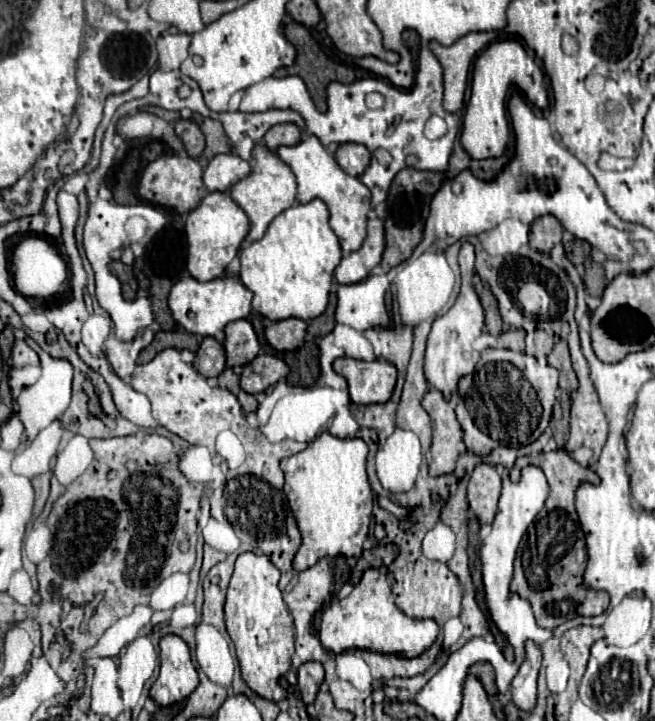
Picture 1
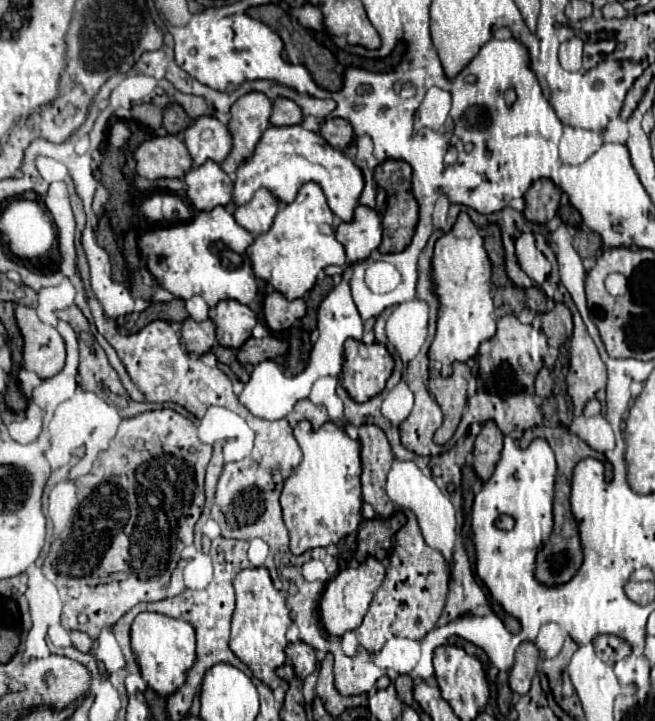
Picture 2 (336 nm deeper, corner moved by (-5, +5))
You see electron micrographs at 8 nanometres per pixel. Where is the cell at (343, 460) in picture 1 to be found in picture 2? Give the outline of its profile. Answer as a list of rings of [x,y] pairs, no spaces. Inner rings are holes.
[[[299,422],[293,430],[301,450],[303,450],[303,460],[297,468],[297,472],[293,476],[289,476],[285,480],[283,492],[281,492],[281,508],[283,508],[283,520],[289,528],[289,536],[291,536],[291,552],[295,556],[303,554],[305,550],[317,548],[317,546],[329,546],[329,544],[337,544],[343,536],[347,536],[349,532],[357,530],[361,518],[361,446],[357,440],[351,440],[345,430],[341,430],[337,424],[333,422],[325,422],[319,430],[313,430],[309,426],[309,422]]]

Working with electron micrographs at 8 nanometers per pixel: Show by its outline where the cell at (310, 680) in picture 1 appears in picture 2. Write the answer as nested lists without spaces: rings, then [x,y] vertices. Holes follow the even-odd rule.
[[[295,642],[295,644],[287,644],[285,646],[285,654],[291,660],[295,674],[305,680],[311,672],[315,672],[317,668],[317,660],[315,660],[315,650],[305,644],[305,642]]]

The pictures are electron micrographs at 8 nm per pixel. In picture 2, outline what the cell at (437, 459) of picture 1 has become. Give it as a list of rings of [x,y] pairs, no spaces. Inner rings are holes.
[[[453,368],[453,374],[449,378],[443,378],[441,374],[431,374],[429,378],[429,390],[435,396],[435,400],[439,402],[441,410],[443,410],[443,424],[439,426],[439,430],[435,432],[435,442],[439,446],[443,446],[457,430],[465,404],[467,404],[467,380],[469,380],[471,368],[461,370],[461,368]]]

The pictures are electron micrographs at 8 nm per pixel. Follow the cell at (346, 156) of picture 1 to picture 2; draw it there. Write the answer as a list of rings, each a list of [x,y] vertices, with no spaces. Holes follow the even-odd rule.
[[[331,118],[331,120],[325,120],[321,124],[321,130],[319,134],[333,146],[333,148],[339,148],[339,150],[345,150],[353,138],[353,128],[347,120],[343,118]]]

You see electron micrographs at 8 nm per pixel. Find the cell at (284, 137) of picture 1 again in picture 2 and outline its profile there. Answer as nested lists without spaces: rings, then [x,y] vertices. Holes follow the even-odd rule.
[[[289,98],[273,100],[273,114],[271,114],[273,126],[293,126],[293,124],[301,124],[301,122],[303,122],[301,108],[293,100],[289,100]]]

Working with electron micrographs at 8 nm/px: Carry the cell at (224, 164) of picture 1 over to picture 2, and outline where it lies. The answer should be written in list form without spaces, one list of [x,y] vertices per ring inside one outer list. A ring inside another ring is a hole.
[[[201,116],[193,120],[185,132],[185,146],[193,158],[193,166],[201,166],[205,160],[223,162],[231,150],[231,138],[227,126],[215,116]]]

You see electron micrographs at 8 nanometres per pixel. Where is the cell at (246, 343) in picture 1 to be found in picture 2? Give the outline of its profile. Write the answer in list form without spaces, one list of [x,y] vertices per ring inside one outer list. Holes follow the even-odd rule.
[[[221,300],[209,310],[209,318],[217,326],[217,342],[235,350],[245,344],[245,338],[251,338],[251,330],[257,324],[255,312],[237,300]]]

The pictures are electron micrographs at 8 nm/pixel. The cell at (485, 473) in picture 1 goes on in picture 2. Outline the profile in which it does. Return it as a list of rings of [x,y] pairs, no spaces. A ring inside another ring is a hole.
[[[493,420],[485,422],[475,440],[475,450],[473,450],[473,456],[475,456],[473,468],[481,476],[483,482],[485,482],[485,478],[489,478],[489,474],[493,474],[501,448],[503,448],[501,430],[495,426]]]

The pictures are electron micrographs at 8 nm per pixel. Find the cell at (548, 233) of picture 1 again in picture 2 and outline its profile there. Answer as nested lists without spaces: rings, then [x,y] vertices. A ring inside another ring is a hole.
[[[549,178],[535,180],[525,192],[525,218],[535,224],[549,222],[557,214],[559,198],[561,190]]]

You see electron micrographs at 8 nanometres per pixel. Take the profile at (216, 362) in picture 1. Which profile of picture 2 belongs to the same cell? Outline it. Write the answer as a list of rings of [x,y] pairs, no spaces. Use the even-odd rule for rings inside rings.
[[[187,318],[181,324],[181,338],[183,338],[185,348],[191,354],[201,356],[209,352],[211,346],[215,344],[215,326],[209,318],[203,322],[195,322],[193,318]]]

